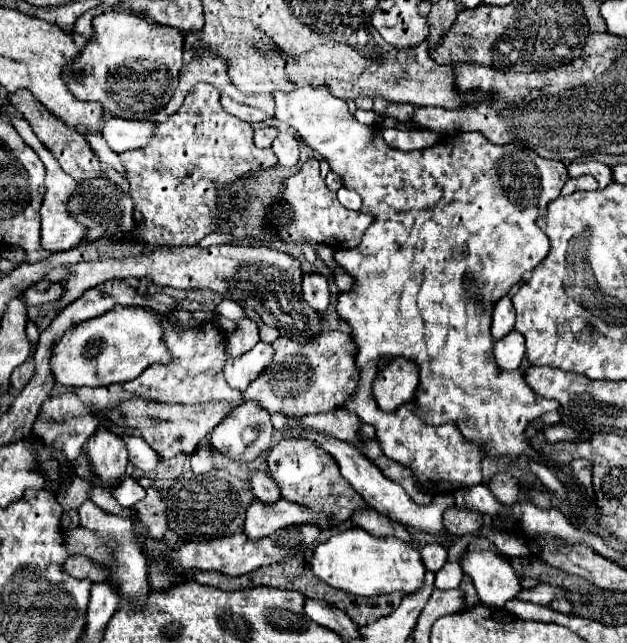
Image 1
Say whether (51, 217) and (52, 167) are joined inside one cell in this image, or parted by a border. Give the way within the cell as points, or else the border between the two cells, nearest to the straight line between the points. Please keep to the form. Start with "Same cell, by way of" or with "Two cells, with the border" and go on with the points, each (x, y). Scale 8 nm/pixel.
Same cell, by way of (52, 215)

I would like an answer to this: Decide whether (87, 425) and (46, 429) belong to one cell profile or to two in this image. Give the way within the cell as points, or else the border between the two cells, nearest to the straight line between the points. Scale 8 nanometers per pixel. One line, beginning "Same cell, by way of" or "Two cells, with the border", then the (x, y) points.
Same cell, by way of (72, 424)

